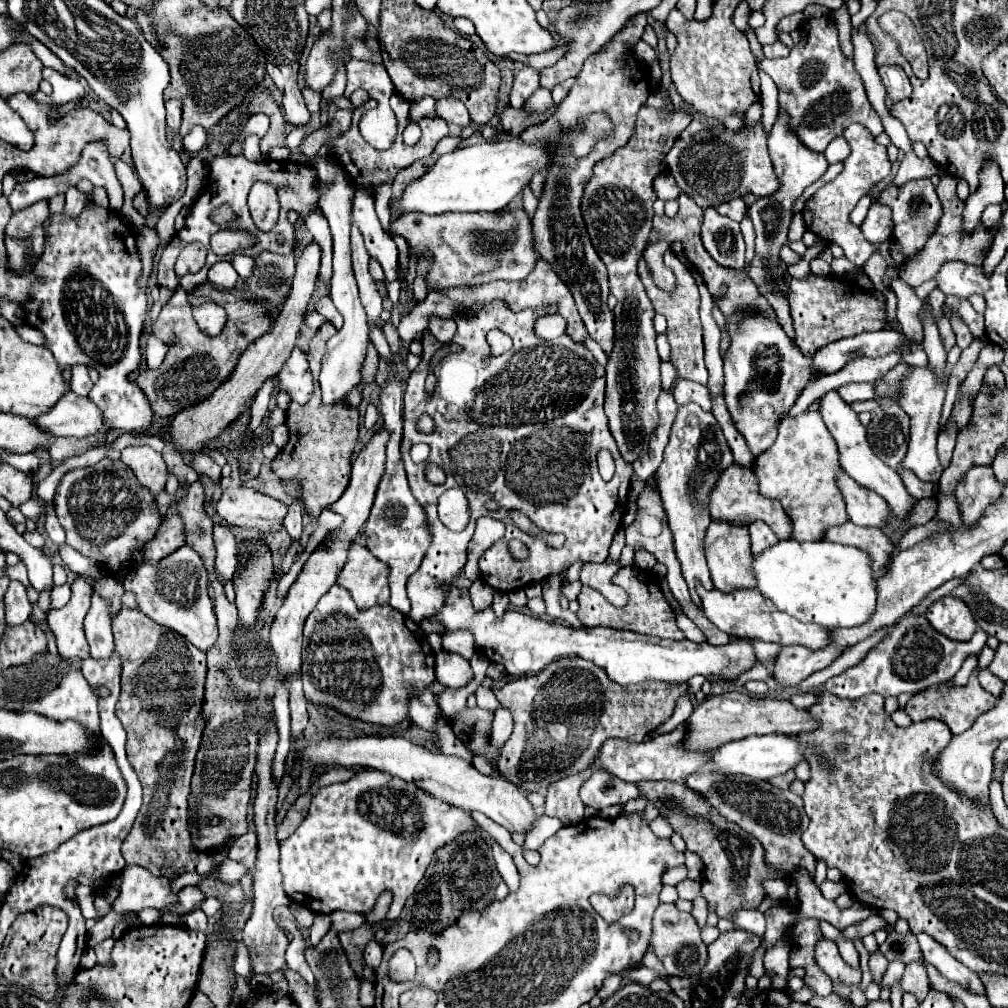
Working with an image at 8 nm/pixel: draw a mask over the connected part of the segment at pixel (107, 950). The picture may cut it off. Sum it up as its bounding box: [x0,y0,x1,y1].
[95,938,115,966]

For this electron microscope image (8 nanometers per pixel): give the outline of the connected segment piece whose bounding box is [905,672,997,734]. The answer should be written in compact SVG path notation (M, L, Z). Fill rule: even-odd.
M975 672L971 674L969 682L965 686L955 686L953 682L943 682L939 686L931 686L919 694L915 694L907 706L905 706L905 712L911 716L913 722L919 722L919 720L927 720L927 718L937 718L937 720L943 720L947 722L947 726L951 728L953 734L961 734L963 730L969 729L976 718L983 712L989 711L995 706L997 699L983 690L983 686L979 684Z

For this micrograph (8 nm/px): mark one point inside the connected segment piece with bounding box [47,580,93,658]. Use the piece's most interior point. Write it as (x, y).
(67, 622)

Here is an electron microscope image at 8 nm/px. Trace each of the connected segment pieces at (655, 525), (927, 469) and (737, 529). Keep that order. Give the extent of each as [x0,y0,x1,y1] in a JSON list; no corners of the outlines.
[[625,488,730,646],[899,346,961,482],[705,520,755,590]]

